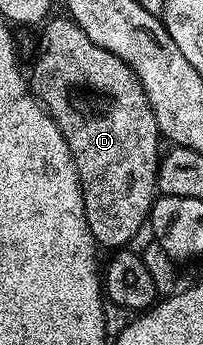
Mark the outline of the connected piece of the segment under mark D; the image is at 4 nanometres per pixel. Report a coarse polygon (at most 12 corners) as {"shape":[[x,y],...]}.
{"shape":[[69,16],[28,80],[72,151],[88,227],[129,246],[159,196],[130,66]]}

